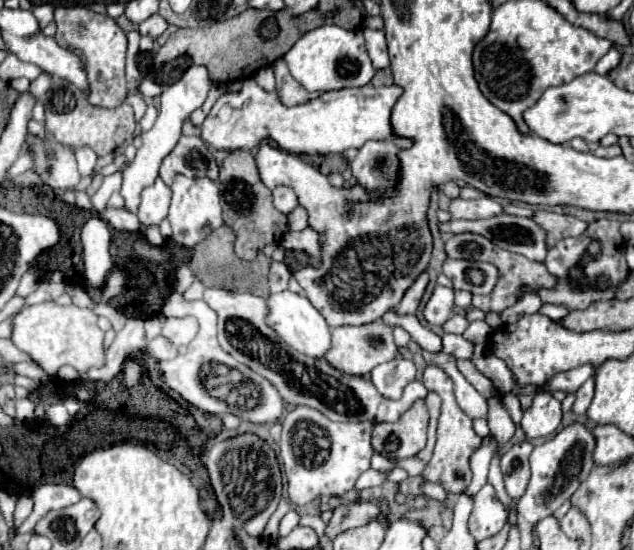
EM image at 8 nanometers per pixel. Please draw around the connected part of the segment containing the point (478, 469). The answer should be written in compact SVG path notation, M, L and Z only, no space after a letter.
M491 435L491 441L487 445L483 445L481 449L477 449L471 455L471 471L473 471L473 481L471 485L465 489L465 495L475 497L475 493L487 483L487 473L489 473L489 463L497 451L499 443L495 441L495 437Z

